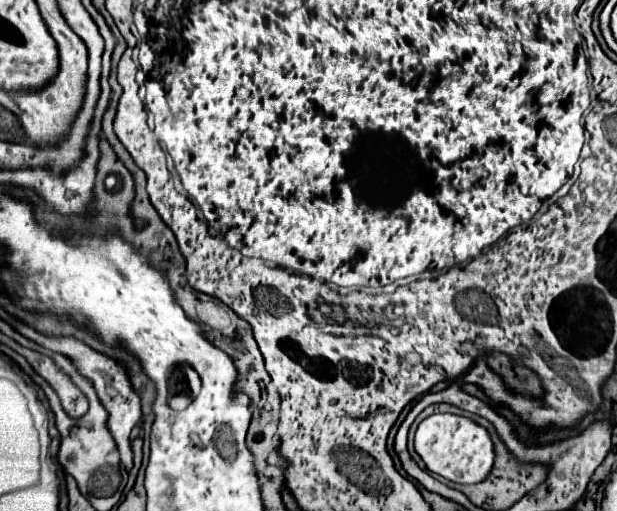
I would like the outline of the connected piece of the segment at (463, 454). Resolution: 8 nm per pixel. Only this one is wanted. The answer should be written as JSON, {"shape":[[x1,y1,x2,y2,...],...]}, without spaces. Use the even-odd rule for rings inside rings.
{"shape":[[433,414,425,418,415,432,415,452,425,462,425,468,455,484,477,484,485,480,493,466,493,444,485,428,457,414]]}

